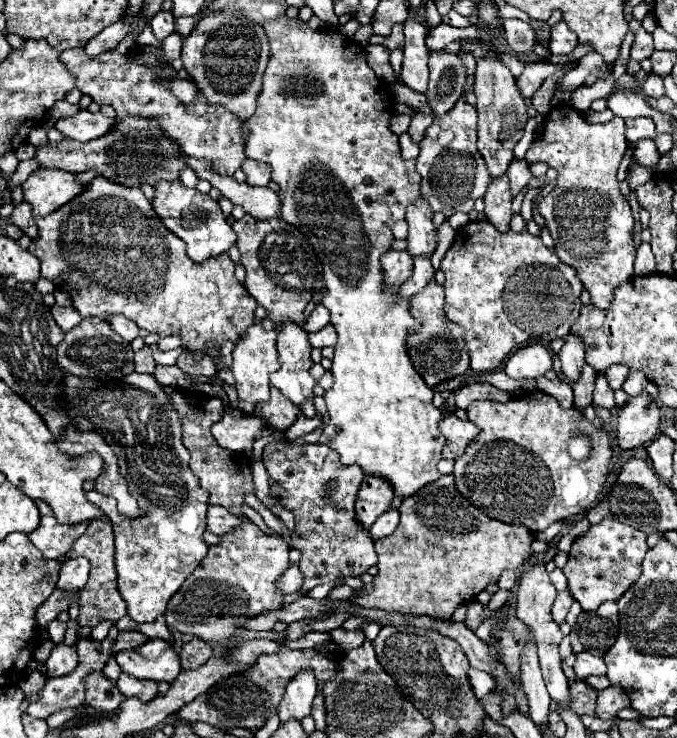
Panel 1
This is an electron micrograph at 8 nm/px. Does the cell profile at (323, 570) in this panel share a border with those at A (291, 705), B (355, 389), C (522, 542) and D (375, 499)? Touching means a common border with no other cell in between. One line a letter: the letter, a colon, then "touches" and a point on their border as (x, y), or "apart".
A: apart
B: touches (339, 458)
C: touches (375, 553)
D: touches (354, 507)

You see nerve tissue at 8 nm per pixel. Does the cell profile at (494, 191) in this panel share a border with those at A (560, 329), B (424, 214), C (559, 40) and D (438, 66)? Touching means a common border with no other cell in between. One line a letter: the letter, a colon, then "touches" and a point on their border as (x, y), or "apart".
A: touches (496, 227)
B: apart
C: apart
D: apart

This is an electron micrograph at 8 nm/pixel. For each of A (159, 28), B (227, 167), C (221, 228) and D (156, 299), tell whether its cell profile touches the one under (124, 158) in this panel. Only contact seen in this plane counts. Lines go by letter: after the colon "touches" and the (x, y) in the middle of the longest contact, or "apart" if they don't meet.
A: apart
B: touches (155, 125)
C: touches (165, 180)
D: touches (118, 182)

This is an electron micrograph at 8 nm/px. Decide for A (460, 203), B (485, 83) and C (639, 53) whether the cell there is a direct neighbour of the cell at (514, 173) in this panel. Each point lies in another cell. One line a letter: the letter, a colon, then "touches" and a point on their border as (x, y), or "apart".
A: apart
B: touches (509, 165)
C: apart

